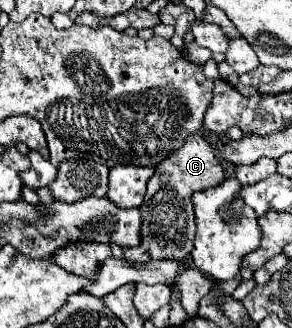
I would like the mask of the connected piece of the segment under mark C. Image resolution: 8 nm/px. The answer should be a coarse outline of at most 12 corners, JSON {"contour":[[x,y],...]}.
{"contour":[[192,135],[160,161],[140,207],[148,225],[124,259],[190,261],[192,193],[224,181]]}

